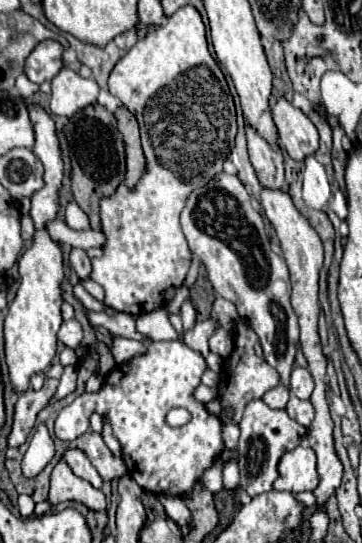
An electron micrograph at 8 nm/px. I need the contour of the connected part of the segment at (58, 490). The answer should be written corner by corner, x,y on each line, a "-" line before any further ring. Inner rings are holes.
59,461
51,475
51,489
49,489
49,503
57,505
61,501
77,501
83,503
91,511
105,511
105,495
87,485
87,481
75,477
65,461

